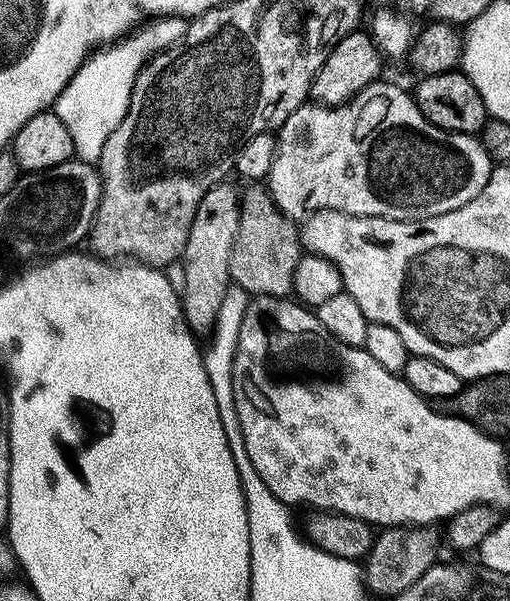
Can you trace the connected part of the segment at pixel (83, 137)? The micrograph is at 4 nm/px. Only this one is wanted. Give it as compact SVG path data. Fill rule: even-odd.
M167 16L147 21L145 25L106 49L93 51L81 63L55 100L52 109L68 128L79 162L97 163L108 136L112 136L120 120L124 120L124 112L130 103L130 93L139 70L155 54L165 50L173 42L179 42L184 36L188 22L184 18Z

